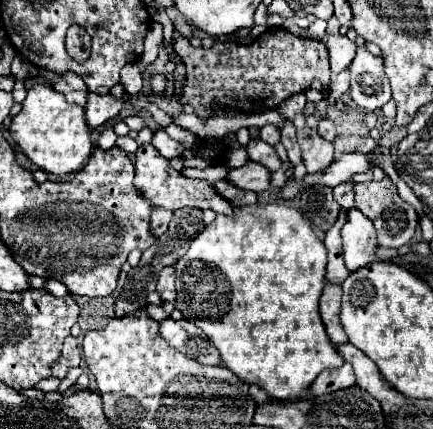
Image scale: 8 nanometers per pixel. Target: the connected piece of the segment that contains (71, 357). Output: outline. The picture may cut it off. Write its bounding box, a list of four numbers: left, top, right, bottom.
[51,335,81,379]

